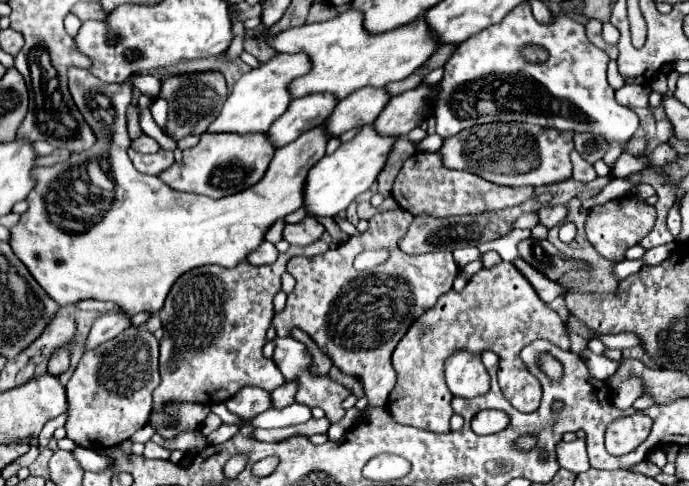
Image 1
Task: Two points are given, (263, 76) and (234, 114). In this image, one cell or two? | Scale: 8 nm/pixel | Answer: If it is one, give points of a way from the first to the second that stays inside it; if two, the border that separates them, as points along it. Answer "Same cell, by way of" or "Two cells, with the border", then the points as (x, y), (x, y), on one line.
Same cell, by way of (247, 92)

